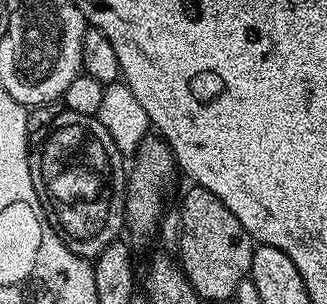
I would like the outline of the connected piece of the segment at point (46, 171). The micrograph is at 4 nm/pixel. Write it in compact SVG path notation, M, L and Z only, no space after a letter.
M38 106L29 113L28 171L38 200L49 213L50 224L68 250L77 256L99 256L116 239L123 235L126 223L126 174L123 153L118 151L112 134L104 130L97 116L76 114L64 106Z

